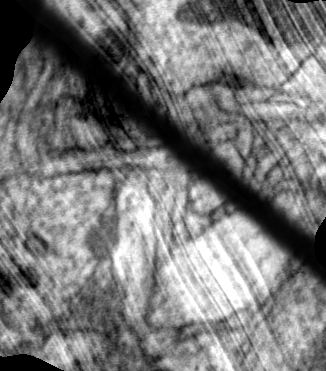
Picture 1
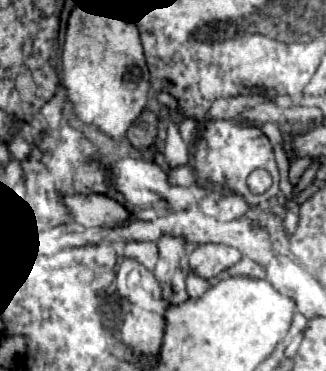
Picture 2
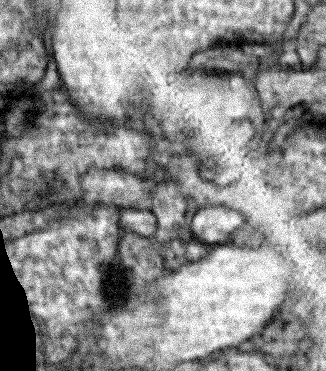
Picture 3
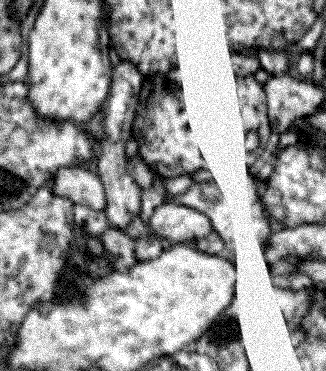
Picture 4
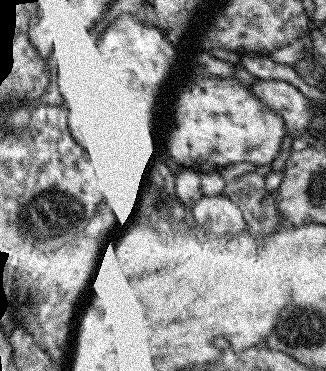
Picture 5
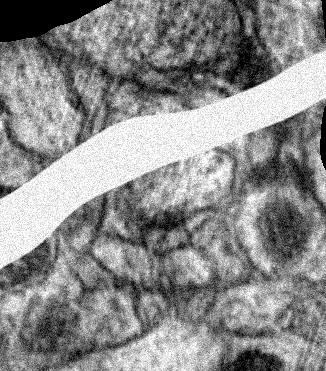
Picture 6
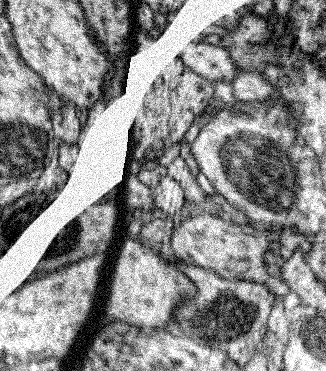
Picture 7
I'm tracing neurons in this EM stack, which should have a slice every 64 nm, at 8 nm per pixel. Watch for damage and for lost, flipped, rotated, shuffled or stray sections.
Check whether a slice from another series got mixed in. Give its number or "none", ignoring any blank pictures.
none

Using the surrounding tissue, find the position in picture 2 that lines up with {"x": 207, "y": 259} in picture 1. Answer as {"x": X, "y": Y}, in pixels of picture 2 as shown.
{"x": 218, "y": 319}

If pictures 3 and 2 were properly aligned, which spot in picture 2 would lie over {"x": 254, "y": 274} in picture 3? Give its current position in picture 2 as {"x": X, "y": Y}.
{"x": 250, "y": 311}

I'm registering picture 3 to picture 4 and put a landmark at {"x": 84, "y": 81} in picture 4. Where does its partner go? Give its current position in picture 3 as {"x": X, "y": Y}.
{"x": 118, "y": 85}

